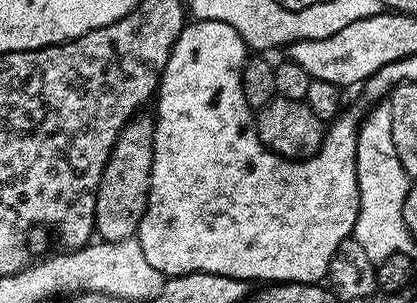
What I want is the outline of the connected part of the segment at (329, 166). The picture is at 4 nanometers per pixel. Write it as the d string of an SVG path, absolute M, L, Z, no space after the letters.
M194 19L192 22L186 23L185 28L179 34L179 38L175 42L175 46L171 50L171 54L167 58L167 66L161 72L161 79L157 85L155 93L155 102L157 100L157 112L155 111L155 123L153 125L153 173L151 174L151 186L149 187L149 204L145 208L145 213L141 219L141 225L137 227L135 239L143 246L143 255L147 257L147 262L151 262L151 266L155 266L155 270L159 270L166 276L182 276L188 272L210 272L211 274L223 274L231 278L239 278L246 282L254 282L253 280L265 280L261 282L288 282L290 284L315 284L324 281L329 275L329 263L335 254L337 247L350 239L353 227L357 221L359 214L359 188L357 187L357 130L359 127L359 116L348 110L342 111L337 119L328 125L325 133L325 140L321 143L321 148L311 158L306 160L284 160L281 156L269 151L256 134L251 134L251 120L245 116L241 116L241 108L243 109L243 97L241 94L241 71L247 59L247 45L245 39L236 32L231 26L227 26L227 22L211 22L210 20Z

